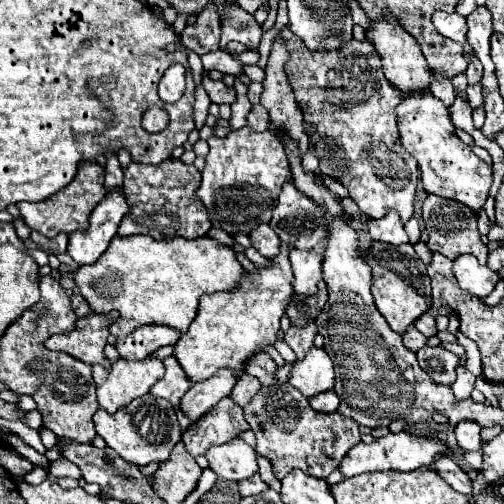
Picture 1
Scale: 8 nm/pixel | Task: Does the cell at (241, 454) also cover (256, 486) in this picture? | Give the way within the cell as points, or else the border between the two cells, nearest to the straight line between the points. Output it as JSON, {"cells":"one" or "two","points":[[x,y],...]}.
{"cells":"two","points":[[238,483],[241,480],[251,477],[253,474],[255,474],[255,472],[258,471]]}

